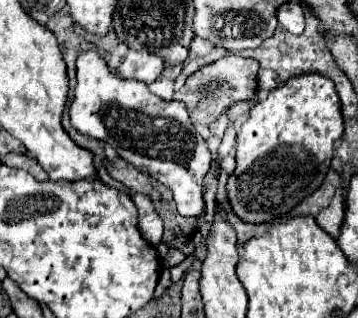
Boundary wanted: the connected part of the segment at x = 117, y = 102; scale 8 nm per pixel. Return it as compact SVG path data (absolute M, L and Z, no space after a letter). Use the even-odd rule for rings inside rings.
M81 51L77 57L77 89L69 117L79 133L111 145L127 163L139 171L147 171L153 179L169 187L181 215L197 217L205 209L203 177L213 157L207 141L191 125L183 103L163 101L145 83L119 79L107 69L107 63L97 51Z

